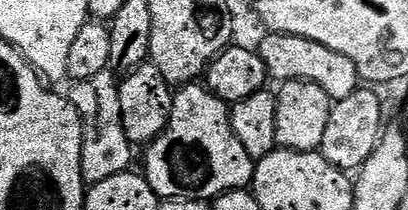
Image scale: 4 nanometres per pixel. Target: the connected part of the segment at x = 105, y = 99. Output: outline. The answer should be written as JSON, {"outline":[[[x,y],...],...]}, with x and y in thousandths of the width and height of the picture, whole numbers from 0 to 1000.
{"outline":[[[262,333],[184,395],[174,419],[167,471],[194,533],[206,600],[201,790],[208,871],[248,871],[270,838],[306,824],[321,795],[316,781],[328,705],[297,590],[297,457],[287,367]]]}

